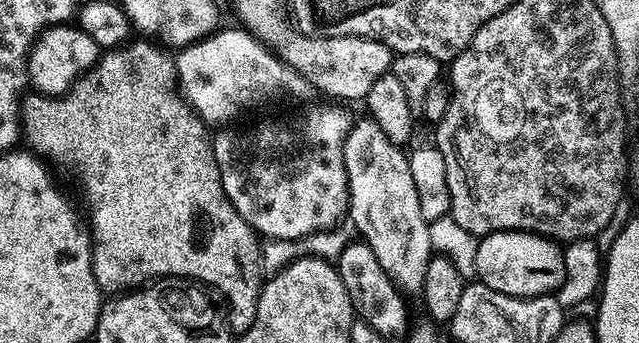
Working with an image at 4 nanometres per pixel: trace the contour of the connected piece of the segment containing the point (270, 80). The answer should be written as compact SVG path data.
M218 29L208 38L184 47L175 58L179 89L185 101L206 124L232 123L229 121L239 117L244 110L261 106L280 94L286 94L289 98L305 98L311 94L309 81L301 73L292 70L248 30L236 29Z

